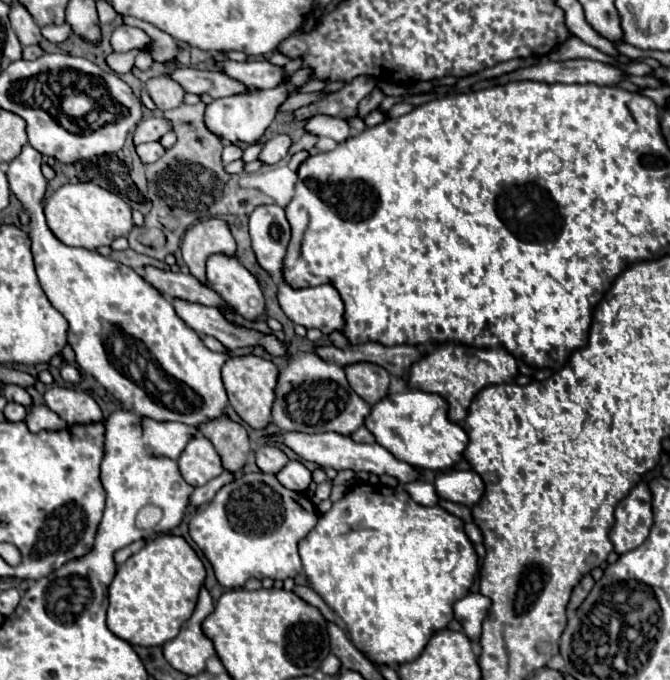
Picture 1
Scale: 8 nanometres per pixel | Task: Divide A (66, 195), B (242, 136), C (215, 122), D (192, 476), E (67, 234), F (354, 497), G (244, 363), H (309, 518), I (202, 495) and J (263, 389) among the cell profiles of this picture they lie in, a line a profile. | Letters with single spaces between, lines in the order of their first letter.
A E
B C
D
F
G J
H
I

